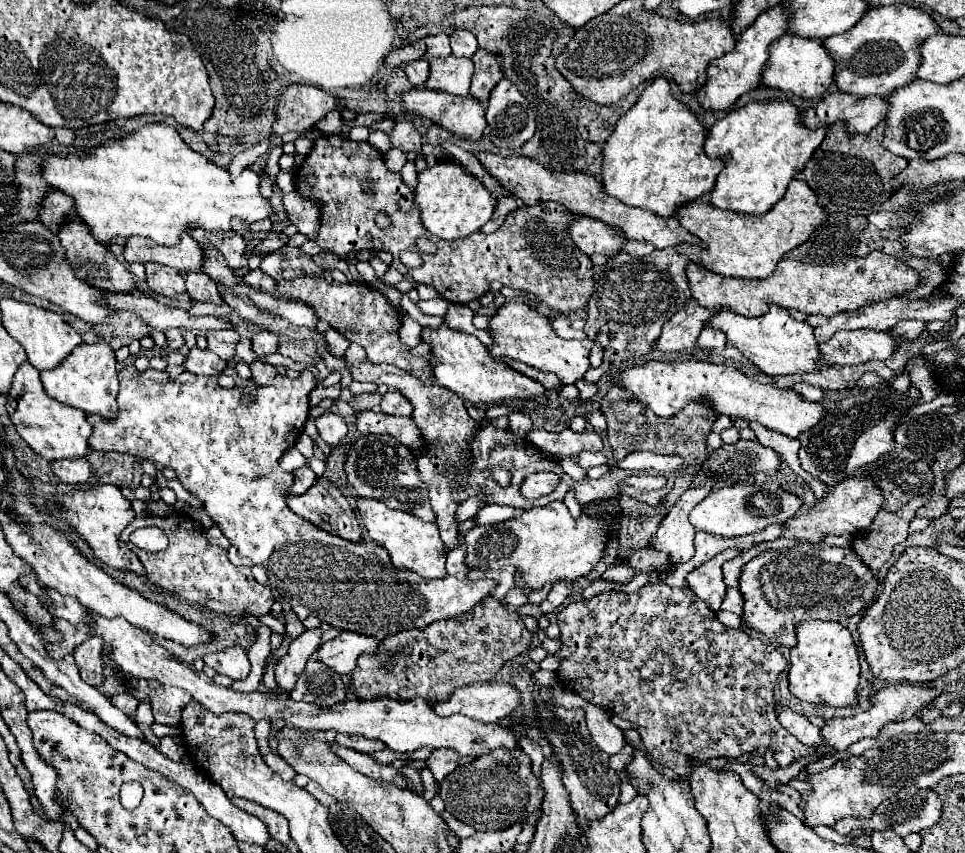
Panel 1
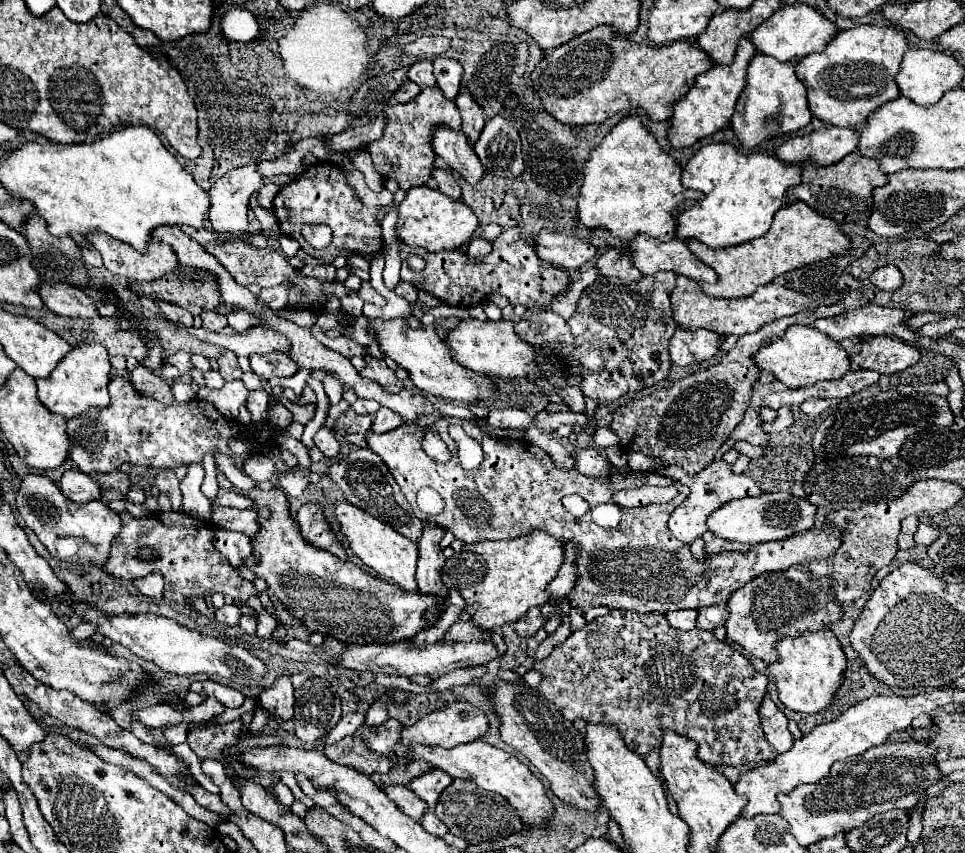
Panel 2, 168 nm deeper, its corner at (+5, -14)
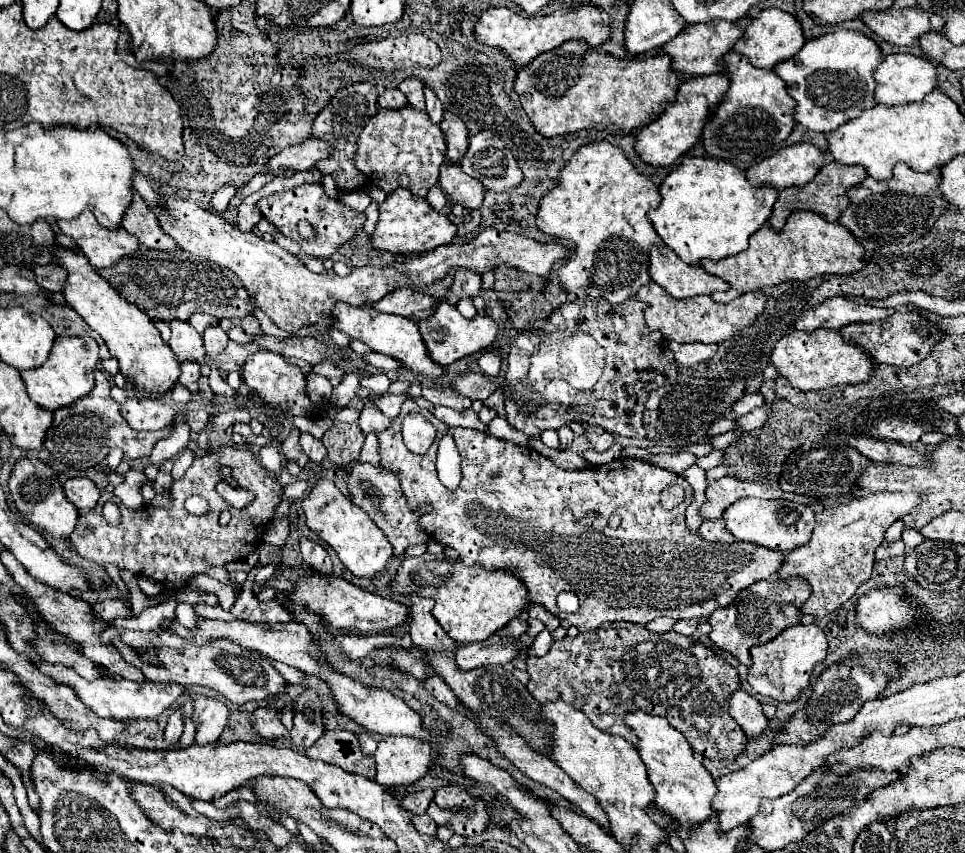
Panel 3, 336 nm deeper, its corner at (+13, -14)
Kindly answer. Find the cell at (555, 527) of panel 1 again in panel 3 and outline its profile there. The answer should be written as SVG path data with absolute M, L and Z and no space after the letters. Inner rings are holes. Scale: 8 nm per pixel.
M423 553L421 557L405 559L389 583L389 589L397 595L415 593L433 599L433 617L457 643L489 639L527 605L527 589L509 571L483 571L479 565L467 567L461 561L451 561L443 553Z

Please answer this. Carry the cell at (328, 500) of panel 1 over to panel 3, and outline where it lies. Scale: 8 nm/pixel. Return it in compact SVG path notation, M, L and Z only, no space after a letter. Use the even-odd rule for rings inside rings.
M301 539L301 557L305 561L305 565L315 571L315 573L321 573L321 575L329 575L331 573L331 559L325 551L325 547L321 547L319 543L315 541L309 541L309 539Z

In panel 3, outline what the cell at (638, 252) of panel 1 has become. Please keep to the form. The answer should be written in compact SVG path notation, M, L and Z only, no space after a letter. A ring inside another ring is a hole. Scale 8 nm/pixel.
M605 141L583 145L569 163L561 169L557 187L541 197L537 209L537 229L549 237L571 243L569 259L559 267L559 281L567 293L573 293L577 299L605 299L609 303L621 303L633 297L641 285L649 283L649 249L663 245L661 237L647 219L647 209L661 203L659 189L651 183L649 177L639 175L625 153Z

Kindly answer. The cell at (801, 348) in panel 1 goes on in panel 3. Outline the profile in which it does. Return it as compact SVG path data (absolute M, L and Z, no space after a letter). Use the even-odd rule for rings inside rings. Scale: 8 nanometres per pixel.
M797 329L789 331L783 339L777 341L771 355L771 363L793 387L803 391L865 383L865 379L869 379L875 371L873 359L867 353L863 353L861 347L847 343L841 337L841 333L829 329L819 329L815 333L805 333Z

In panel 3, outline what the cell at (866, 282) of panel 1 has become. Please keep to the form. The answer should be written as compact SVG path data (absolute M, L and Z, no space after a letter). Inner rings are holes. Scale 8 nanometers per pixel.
M649 283L639 289L635 295L637 301L643 301L647 305L645 309L645 323L647 327L661 331L665 339L677 341L677 343L721 343L733 335L737 335L741 329L749 327L757 315L763 311L767 297L761 291L751 291L741 295L739 299L731 303L715 303L711 297L691 297L691 299L673 299L661 285Z

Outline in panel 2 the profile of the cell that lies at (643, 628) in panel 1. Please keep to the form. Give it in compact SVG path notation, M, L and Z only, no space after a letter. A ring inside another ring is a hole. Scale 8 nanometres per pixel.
M611 611L605 617L585 623L585 627L571 633L567 641L555 645L547 659L535 663L535 669L543 673L539 693L543 693L543 697L569 721L585 717L591 723L613 725L621 733L625 745L645 759L657 779L661 779L659 747L661 733L665 731L697 741L699 759L707 765L765 765L777 757L761 731L759 715L759 703L767 695L769 679L729 643L719 641L713 631L701 631L697 627L691 631L677 631L675 627L669 627L665 615Z

